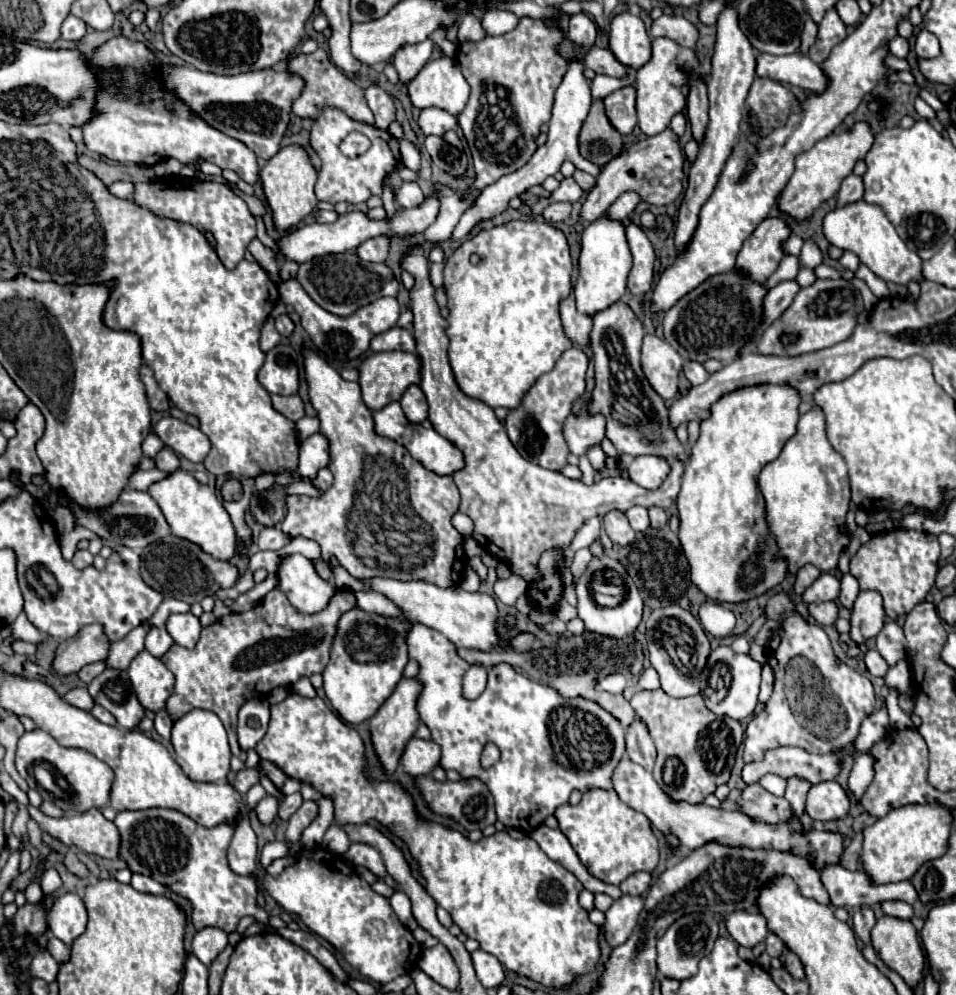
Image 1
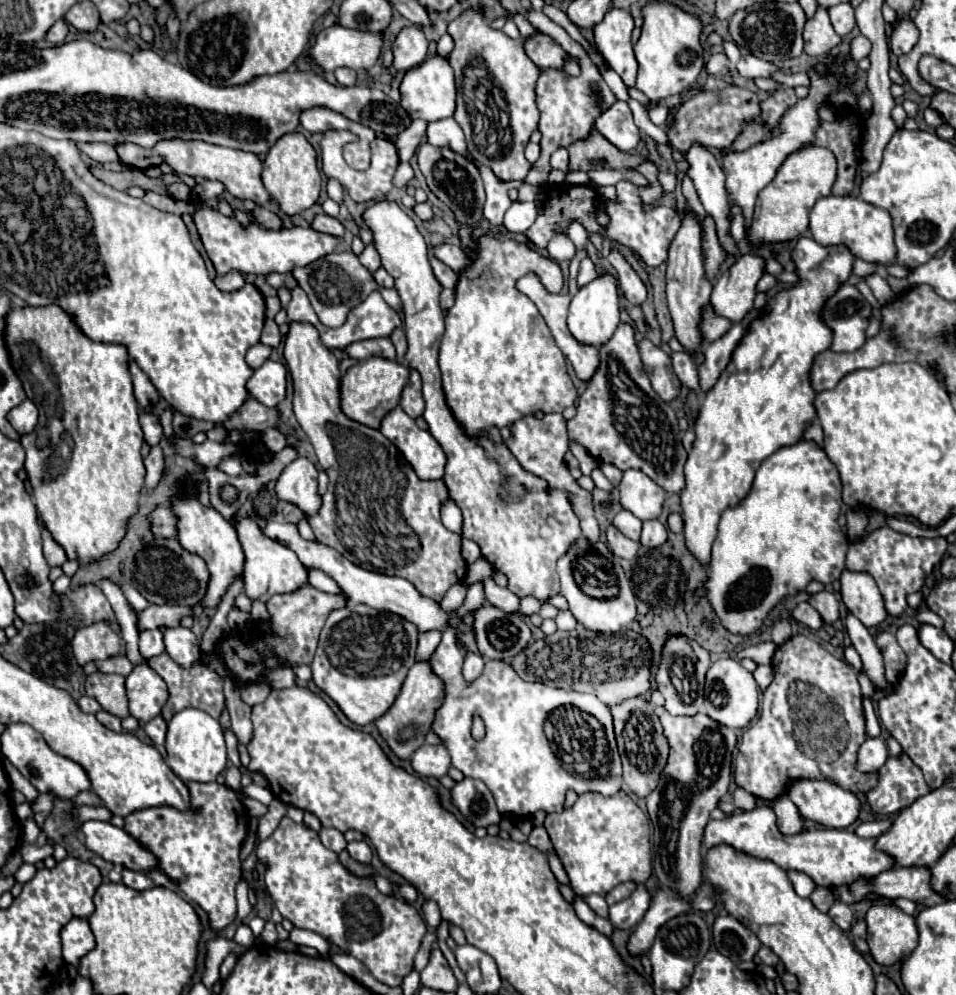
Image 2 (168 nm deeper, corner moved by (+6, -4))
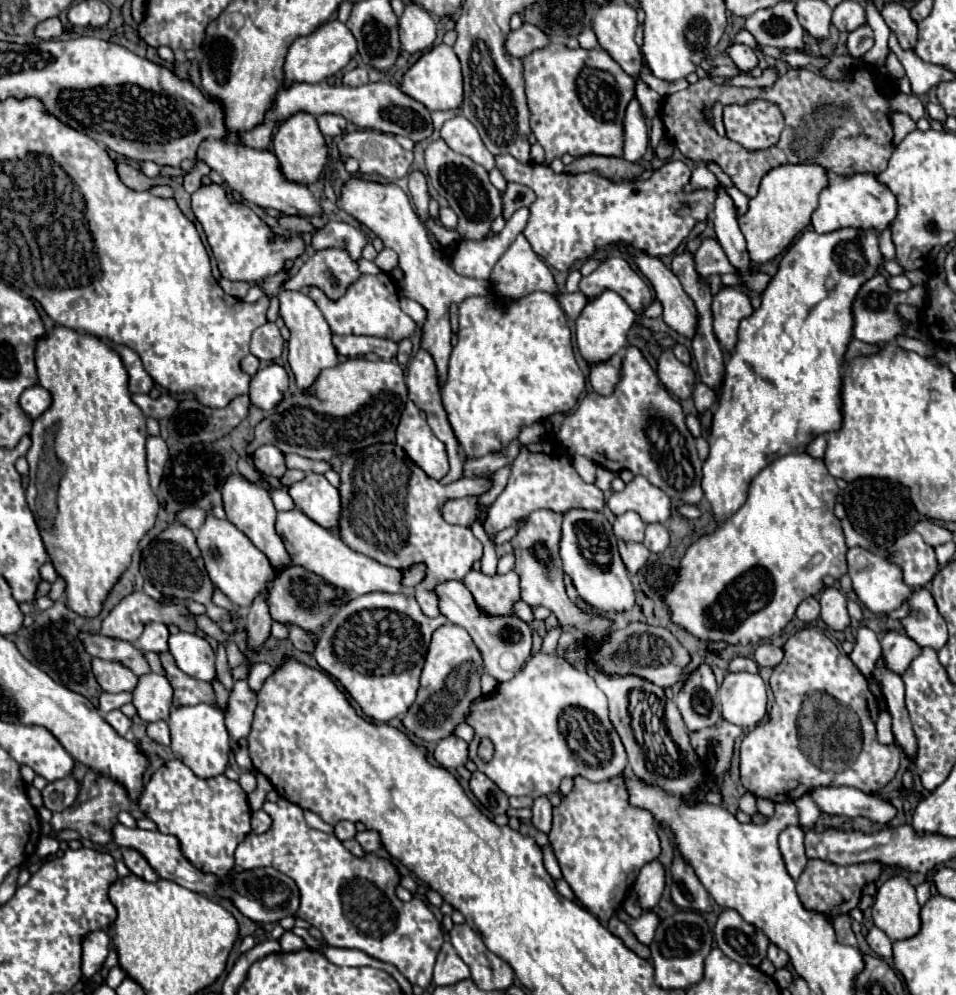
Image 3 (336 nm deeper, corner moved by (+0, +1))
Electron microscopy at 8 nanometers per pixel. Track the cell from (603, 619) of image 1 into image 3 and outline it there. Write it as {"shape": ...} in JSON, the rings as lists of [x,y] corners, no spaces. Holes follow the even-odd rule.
{"shape":[[[568,510],[562,520],[562,538],[560,538],[560,556],[564,572],[572,578],[582,600],[596,612],[626,612],[634,606],[634,588],[628,578],[628,572],[616,550],[616,538],[612,526],[602,512],[596,510]],[[594,554],[608,554],[610,564],[600,566],[594,562]]]}

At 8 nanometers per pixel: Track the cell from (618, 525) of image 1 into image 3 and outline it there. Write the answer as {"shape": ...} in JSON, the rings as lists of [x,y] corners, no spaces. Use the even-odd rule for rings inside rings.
{"shape":[[[618,540],[618,552],[620,552],[620,558],[622,558],[628,574],[636,574],[650,556],[650,550],[644,544],[624,542],[624,540]]]}

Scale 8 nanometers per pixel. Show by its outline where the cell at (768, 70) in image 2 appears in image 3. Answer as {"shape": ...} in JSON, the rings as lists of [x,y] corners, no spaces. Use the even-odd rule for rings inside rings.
{"shape":[[[730,44],[726,50],[724,50],[724,54],[736,64],[736,68],[738,70],[750,70],[750,68],[754,68],[756,64],[758,64],[758,60],[756,60],[756,54],[754,54],[754,50],[752,48],[748,48],[748,46],[744,46],[744,44]]]}

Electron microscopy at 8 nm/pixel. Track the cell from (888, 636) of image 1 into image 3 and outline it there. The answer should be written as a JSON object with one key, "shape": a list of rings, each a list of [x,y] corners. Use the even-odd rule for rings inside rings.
{"shape":[[[888,632],[882,640],[882,660],[884,666],[894,674],[904,674],[910,662],[920,656],[920,646],[902,632]]]}

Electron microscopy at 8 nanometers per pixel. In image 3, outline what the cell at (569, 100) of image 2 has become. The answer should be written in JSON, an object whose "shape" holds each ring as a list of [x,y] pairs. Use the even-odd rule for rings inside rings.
{"shape":[[[550,44],[546,48],[534,50],[524,60],[524,80],[526,80],[526,102],[530,110],[530,128],[538,144],[546,150],[546,162],[570,154],[572,158],[580,156],[622,156],[624,148],[624,110],[634,98],[636,76],[626,74],[602,48],[594,50],[570,50],[564,44]]]}

